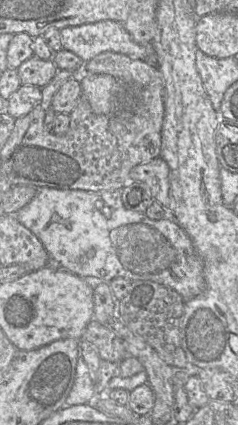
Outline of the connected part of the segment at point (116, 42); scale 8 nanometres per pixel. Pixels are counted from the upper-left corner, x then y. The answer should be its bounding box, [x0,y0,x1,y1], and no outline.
[60,20,148,63]

